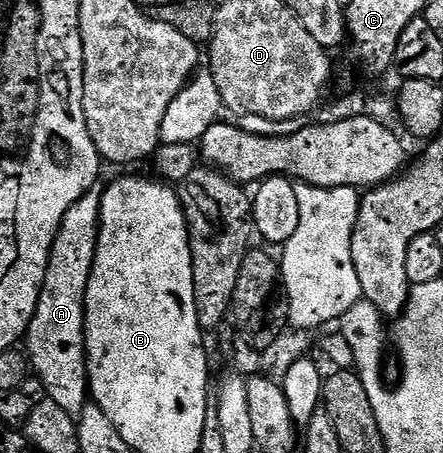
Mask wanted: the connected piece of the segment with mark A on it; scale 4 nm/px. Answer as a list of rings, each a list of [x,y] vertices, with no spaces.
[[[95,185],[65,216],[49,256],[41,296],[25,335],[25,353],[34,377],[45,384],[47,398],[78,420],[89,405],[87,388],[87,349],[85,348],[85,292],[97,252],[99,213],[104,187]]]

